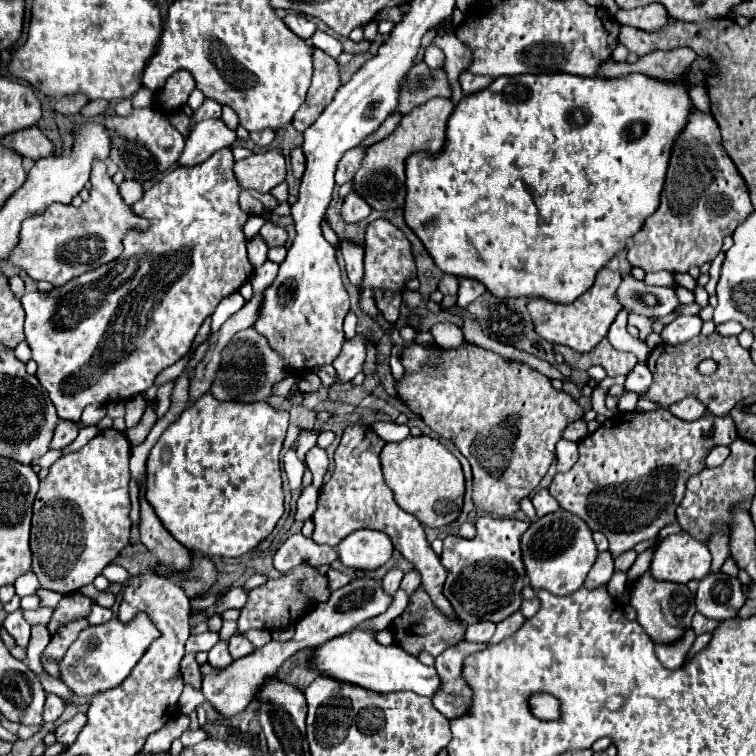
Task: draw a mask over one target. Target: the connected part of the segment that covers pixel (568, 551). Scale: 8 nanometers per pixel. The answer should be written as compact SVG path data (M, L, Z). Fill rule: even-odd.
M567 510L553 512L533 522L521 538L521 550L523 564L531 580L531 588L535 590L543 588L555 596L567 596L577 592L583 586L597 558L597 548L591 538L589 526L579 516L569 514Z

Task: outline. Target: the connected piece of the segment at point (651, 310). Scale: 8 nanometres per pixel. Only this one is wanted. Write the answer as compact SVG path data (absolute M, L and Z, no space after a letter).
M631 274L623 276L621 286L617 288L617 300L625 310L643 316L667 316L675 306L679 306L673 288L649 286Z

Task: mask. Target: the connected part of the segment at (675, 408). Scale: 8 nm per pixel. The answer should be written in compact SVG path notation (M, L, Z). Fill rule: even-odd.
M685 398L685 400L681 400L681 402L675 402L671 408L669 408L677 418L681 418L681 420L697 420L697 418L701 418L703 414L705 414L705 406L699 402L699 400L695 400L695 398Z

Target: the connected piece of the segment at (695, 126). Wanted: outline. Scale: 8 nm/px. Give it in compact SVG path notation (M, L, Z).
M693 110L689 124L673 146L665 188L661 192L661 206L653 216L645 220L643 228L633 236L633 248L629 250L627 260L631 262L631 266L639 266L645 272L689 272L691 266L701 268L705 262L713 262L713 258L723 246L723 238L733 234L735 228L749 218L749 214L753 214L749 190L745 188L745 180L737 172L733 160L723 150L717 122L711 114Z

